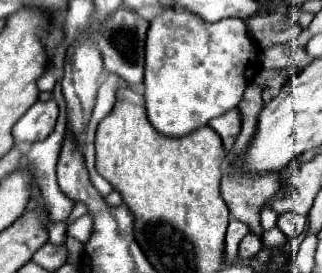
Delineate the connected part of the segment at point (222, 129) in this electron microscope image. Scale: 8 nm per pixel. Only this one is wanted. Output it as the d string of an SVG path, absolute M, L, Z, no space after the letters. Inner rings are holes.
M233 108L225 116L219 116L219 118L211 120L209 126L213 126L213 130L221 136L225 150L229 150L229 146L235 142L235 138L241 132L241 114L239 114L239 108Z

